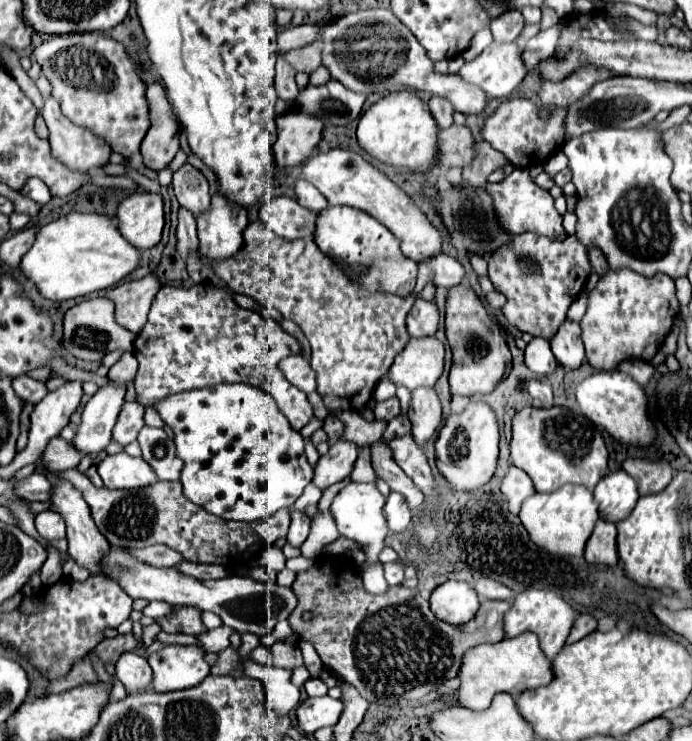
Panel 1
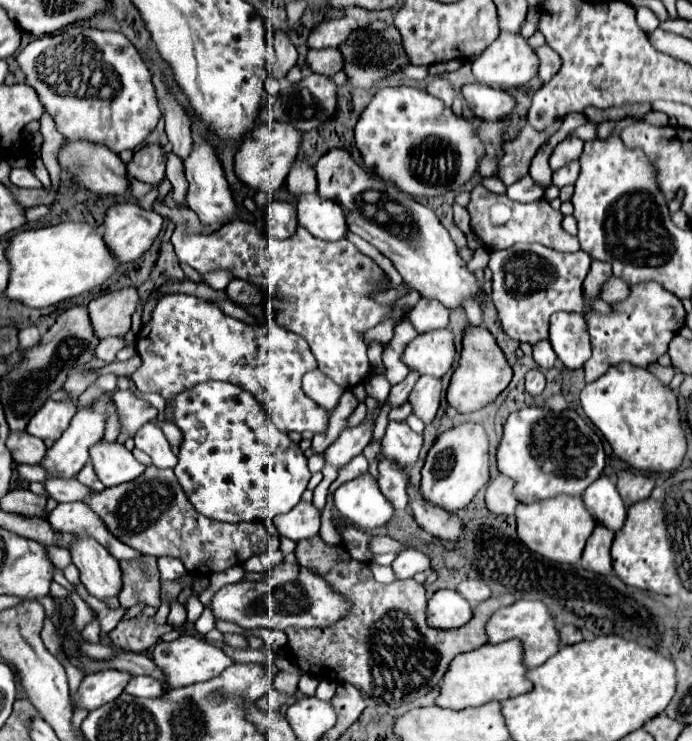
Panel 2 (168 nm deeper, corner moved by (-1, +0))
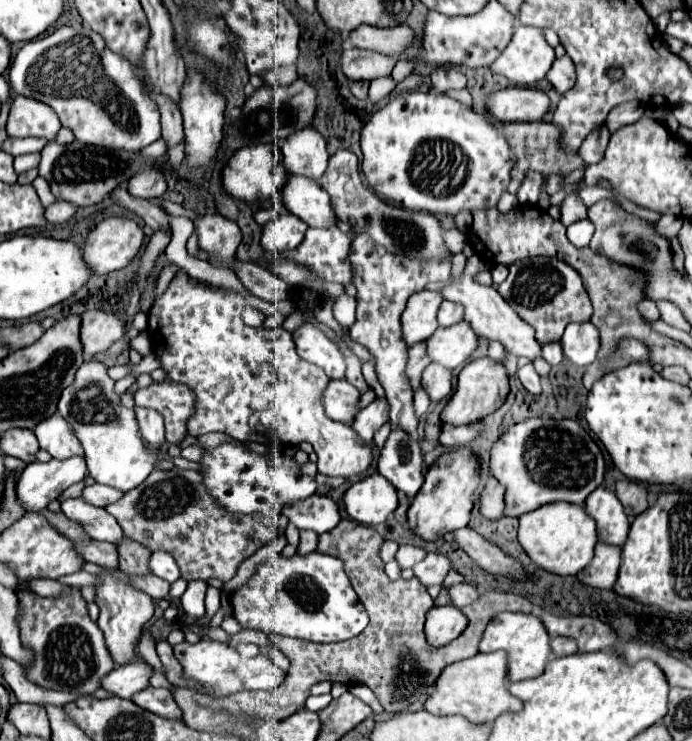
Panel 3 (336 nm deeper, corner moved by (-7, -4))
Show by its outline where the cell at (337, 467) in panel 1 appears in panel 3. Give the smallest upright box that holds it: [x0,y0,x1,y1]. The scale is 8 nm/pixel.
[352,399,390,443]

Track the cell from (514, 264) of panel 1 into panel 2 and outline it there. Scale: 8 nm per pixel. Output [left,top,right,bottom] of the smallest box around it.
[490,243,590,345]

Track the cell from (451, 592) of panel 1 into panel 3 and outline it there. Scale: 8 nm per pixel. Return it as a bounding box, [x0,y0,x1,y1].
[426,605,468,647]

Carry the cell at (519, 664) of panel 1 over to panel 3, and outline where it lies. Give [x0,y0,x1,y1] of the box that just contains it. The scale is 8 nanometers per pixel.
[424,653,522,723]

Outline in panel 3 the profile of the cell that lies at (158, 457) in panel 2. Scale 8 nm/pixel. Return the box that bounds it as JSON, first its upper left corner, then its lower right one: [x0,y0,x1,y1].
[136,409,164,445]

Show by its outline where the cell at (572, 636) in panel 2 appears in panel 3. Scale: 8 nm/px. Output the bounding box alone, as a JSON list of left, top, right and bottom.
[552,635,578,657]

